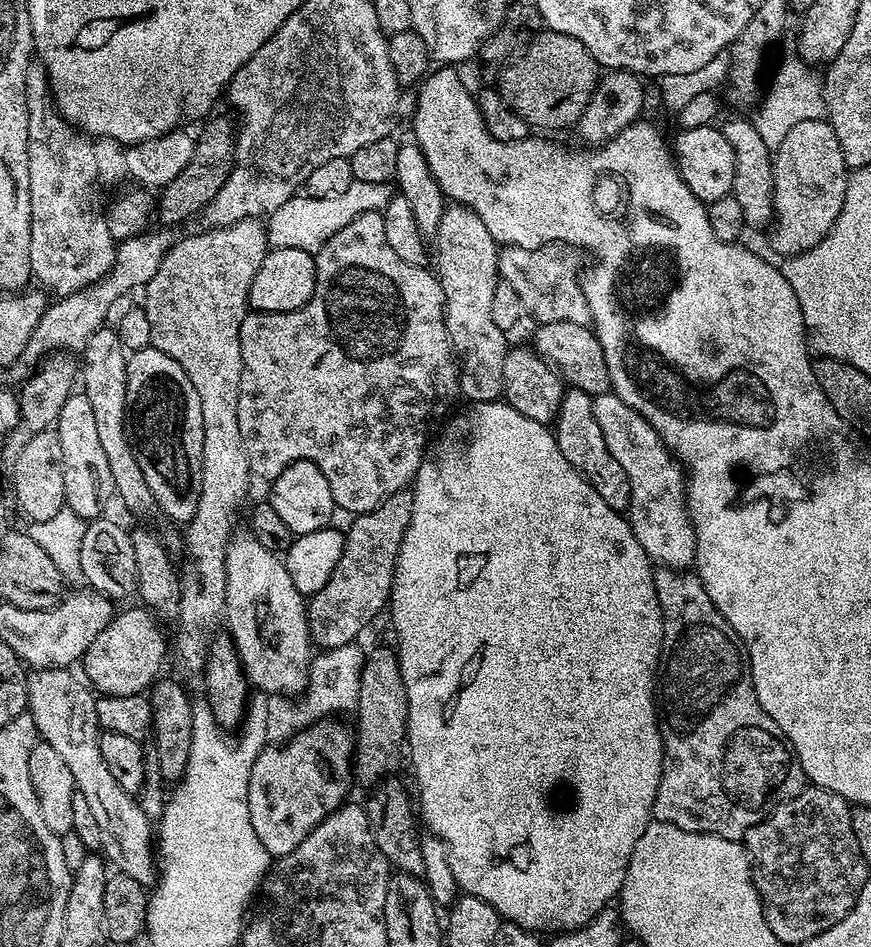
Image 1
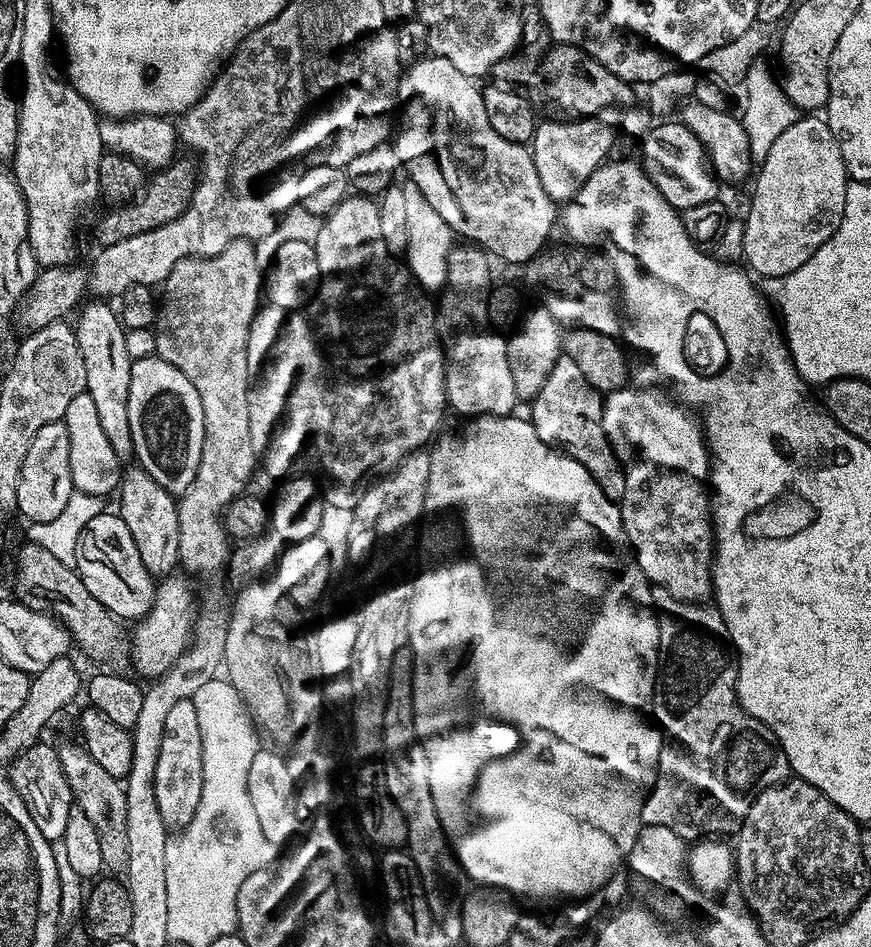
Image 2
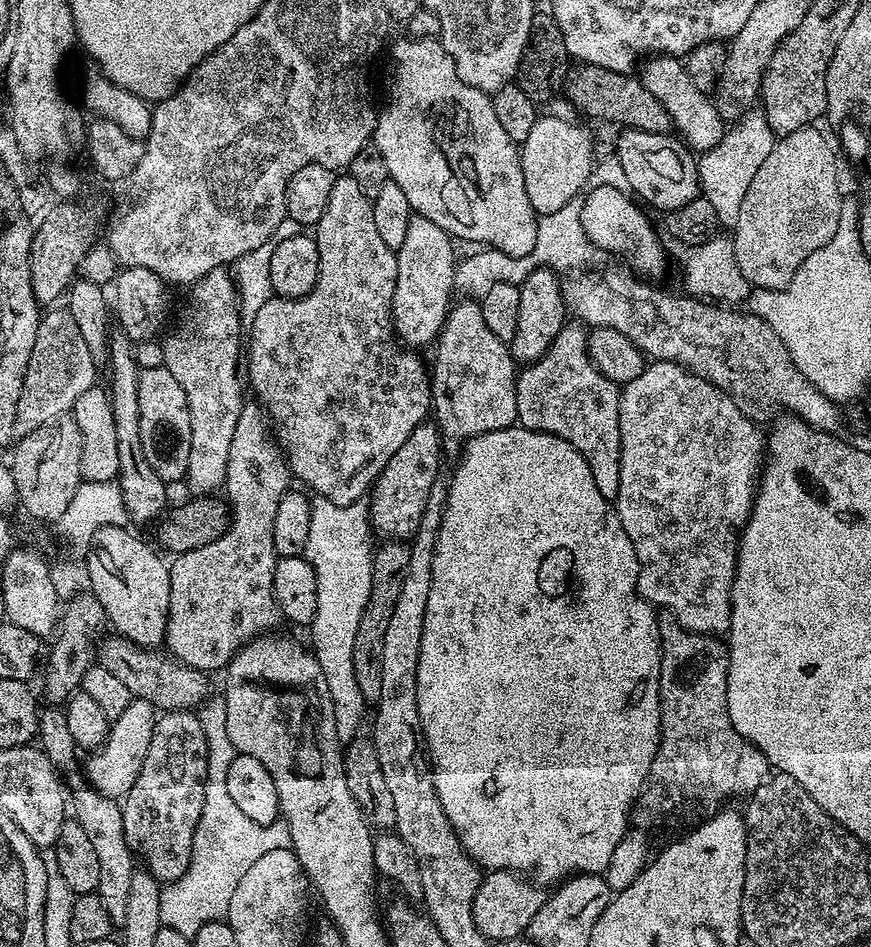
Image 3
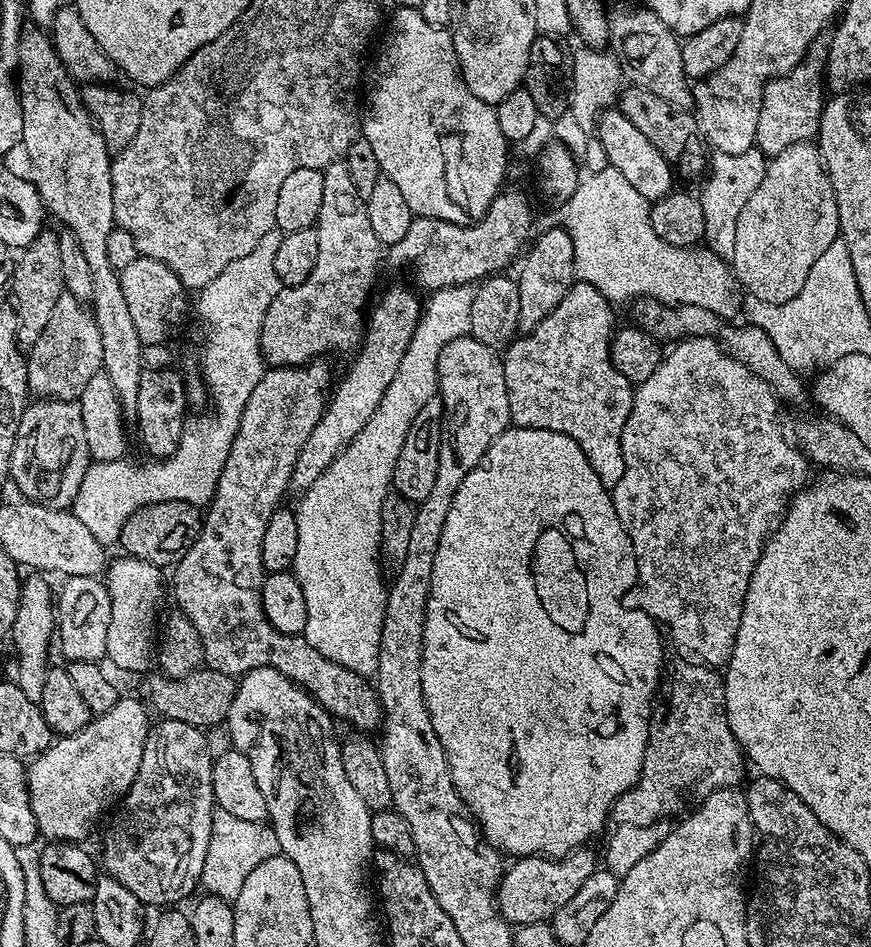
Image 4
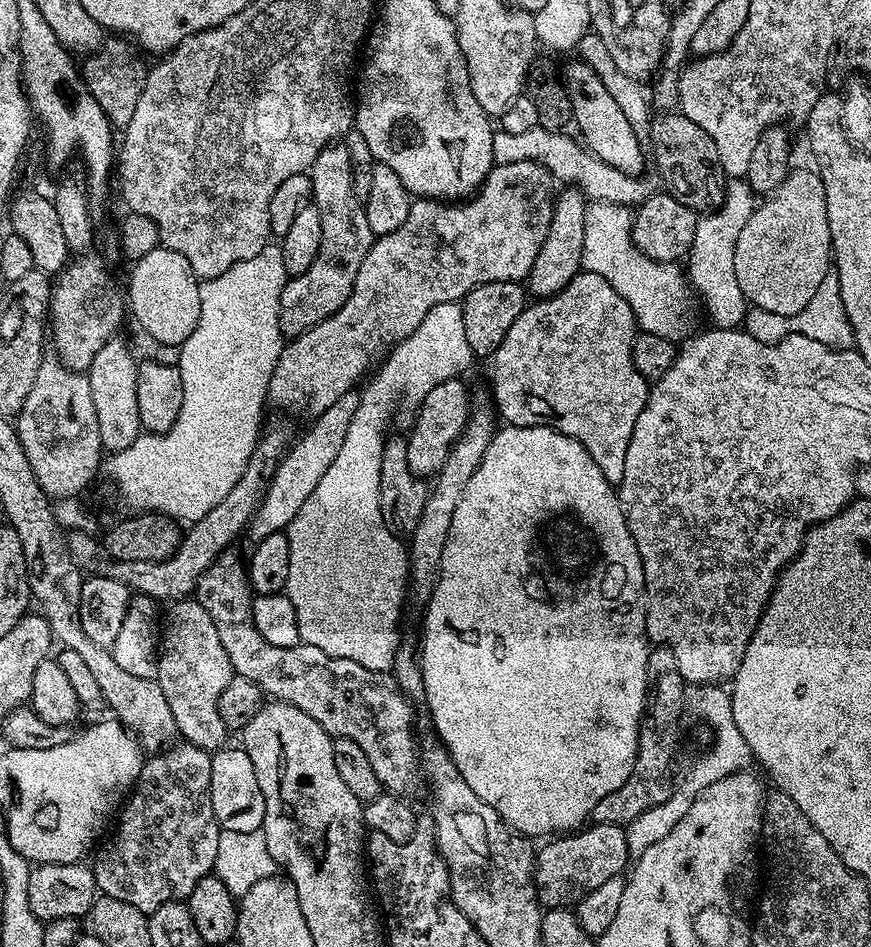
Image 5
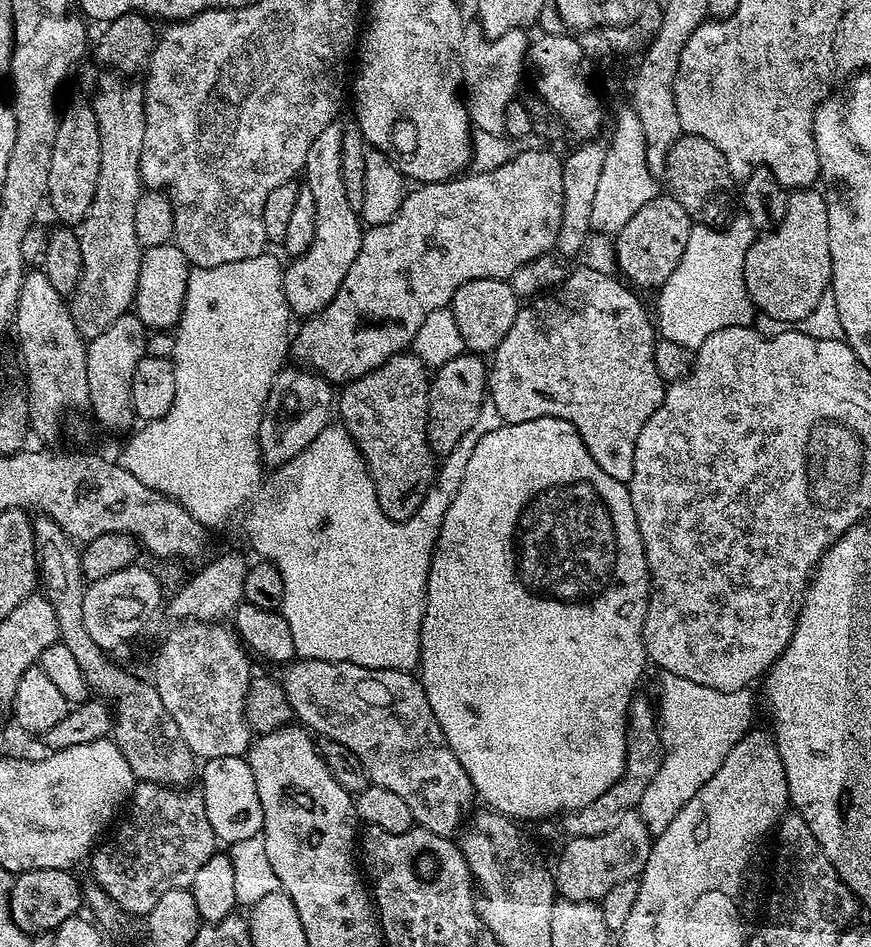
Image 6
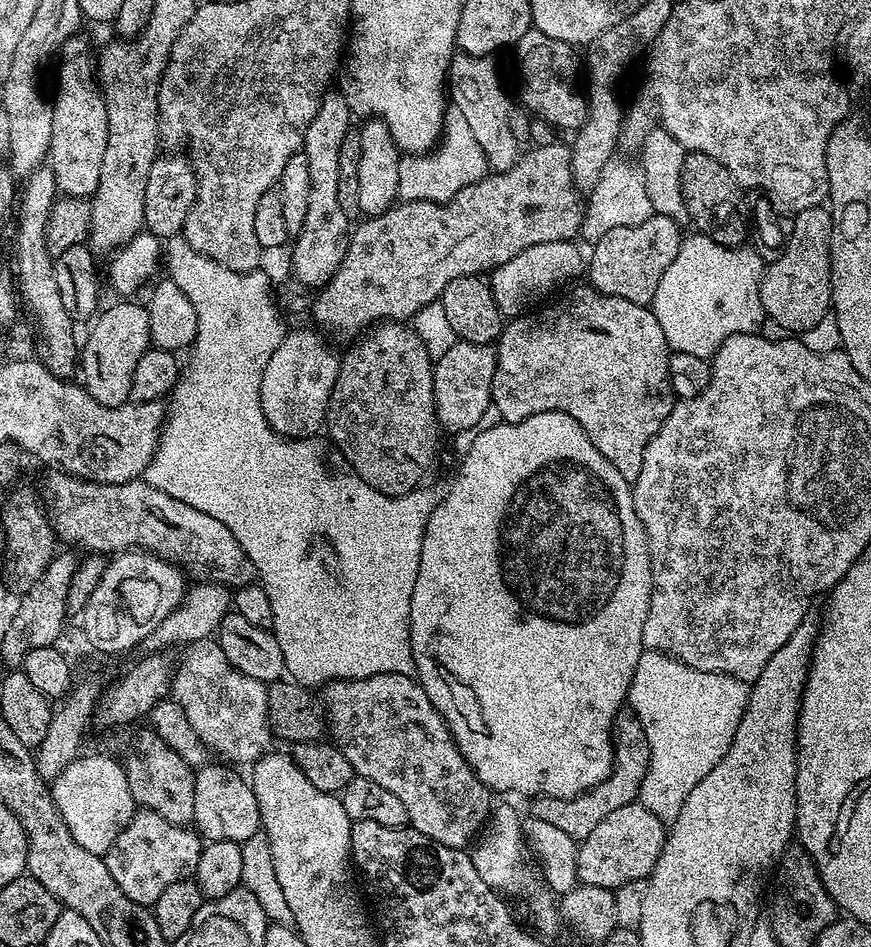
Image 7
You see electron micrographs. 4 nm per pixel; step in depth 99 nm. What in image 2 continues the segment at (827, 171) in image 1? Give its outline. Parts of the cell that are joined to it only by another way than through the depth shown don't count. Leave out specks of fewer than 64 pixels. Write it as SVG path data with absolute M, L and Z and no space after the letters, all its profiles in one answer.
M804 114L786 126L774 146L770 146L770 154L759 161L752 205L748 217L742 220L743 259L748 260L747 267L757 277L785 276L798 270L802 262L810 259L835 234L842 222L850 177L827 119L819 120L816 116L819 115Z

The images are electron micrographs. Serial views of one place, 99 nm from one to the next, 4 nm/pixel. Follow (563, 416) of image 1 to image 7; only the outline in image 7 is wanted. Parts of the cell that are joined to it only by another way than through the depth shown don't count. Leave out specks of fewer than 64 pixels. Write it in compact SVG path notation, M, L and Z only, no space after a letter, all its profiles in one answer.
M591 286L583 287L576 288L573 292L565 291L563 293L565 296L561 300L553 299L535 310L513 316L505 323L504 330L500 333L500 339L495 345L496 369L492 383L491 407L495 411L496 408L500 411L499 419L506 424L517 424L534 414L543 412L570 414L570 418L574 418L574 422L578 422L578 426L582 426L582 430L586 430L586 438L590 438L590 442L594 442L598 454L602 454L602 458L606 458L606 462L610 462L610 466L614 466L614 470L618 470L618 474L622 474L622 478L626 478L626 482L633 485L636 483L638 474L642 474L642 458L646 454L646 446L650 446L650 438L654 438L654 434L658 434L662 422L666 422L674 403L672 379L668 376L670 349L666 342L666 334L662 334L662 326L658 326L658 318L653 314L651 307L626 302L626 298L614 298L610 294L602 294Z

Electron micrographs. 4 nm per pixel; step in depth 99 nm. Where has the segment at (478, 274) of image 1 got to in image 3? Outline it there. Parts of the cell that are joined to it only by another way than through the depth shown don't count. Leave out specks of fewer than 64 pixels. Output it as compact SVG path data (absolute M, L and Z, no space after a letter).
M464 298L453 303L448 309L448 317L440 327L435 341L436 357L430 360L430 383L432 386L432 407L438 431L445 441L467 442L494 430L513 427L516 418L516 377L518 365L512 358L509 345L503 344L486 326L479 303L472 298Z

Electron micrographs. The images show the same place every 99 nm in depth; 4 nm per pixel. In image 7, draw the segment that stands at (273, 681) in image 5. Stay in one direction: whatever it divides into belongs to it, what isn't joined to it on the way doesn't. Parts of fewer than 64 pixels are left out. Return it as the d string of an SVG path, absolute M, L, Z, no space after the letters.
M376 674L361 680L333 680L323 685L323 692L322 712L331 743L346 754L353 773L370 778L370 782L378 782L378 786L395 794L402 806L406 806L408 824L426 834L426 838L434 838L434 842L442 842L442 846L467 849L488 823L494 796L476 777L466 758L462 758L448 723L434 702L430 702L420 681L411 675Z

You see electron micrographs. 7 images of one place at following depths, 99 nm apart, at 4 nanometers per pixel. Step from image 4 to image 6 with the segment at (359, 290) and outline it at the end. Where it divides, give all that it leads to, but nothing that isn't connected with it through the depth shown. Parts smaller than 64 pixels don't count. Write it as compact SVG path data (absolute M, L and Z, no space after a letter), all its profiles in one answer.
M337 122L326 126L314 142L310 142L310 151L306 154L306 162L302 173L306 181L306 187L310 194L314 194L314 242L310 242L310 250L306 254L295 257L292 265L284 268L284 293L288 303L289 313L300 315L300 318L313 316L315 312L323 310L338 294L338 286L342 286L342 278L346 278L346 270L354 266L354 258L358 258L360 249L360 238L362 235L362 221L350 206L346 198L346 186L342 183L342 130L344 124Z

